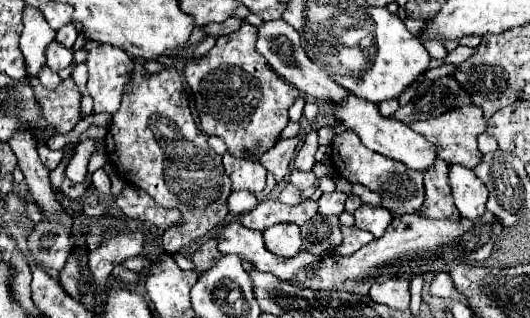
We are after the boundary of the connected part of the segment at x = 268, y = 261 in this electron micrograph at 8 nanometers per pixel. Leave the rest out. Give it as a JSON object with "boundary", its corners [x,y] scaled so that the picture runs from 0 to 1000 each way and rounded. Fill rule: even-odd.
{"boundary":[[[445,692],[426,704],[404,748],[411,755],[411,786],[419,799],[445,799],[453,805],[453,818],[475,824],[483,849],[509,855],[532,881],[551,874],[555,855],[562,855],[562,843],[585,849],[585,836],[600,824],[600,811],[608,811],[608,805],[592,805],[577,792],[566,792],[555,811],[525,811],[502,786],[494,761],[494,730],[464,723]]]}

